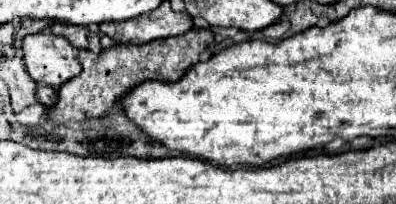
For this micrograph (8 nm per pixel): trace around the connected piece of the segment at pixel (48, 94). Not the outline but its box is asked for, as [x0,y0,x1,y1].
[36,85,58,107]

